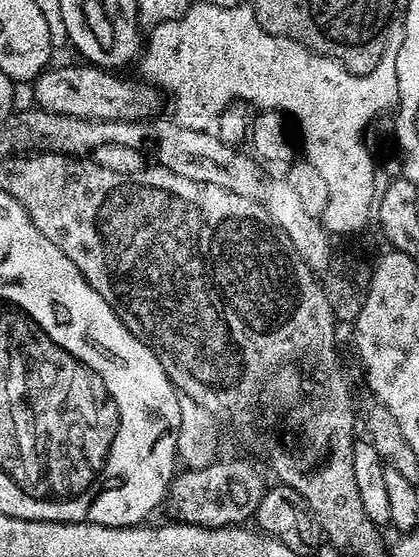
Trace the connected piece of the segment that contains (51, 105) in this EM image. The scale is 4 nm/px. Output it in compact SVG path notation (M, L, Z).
M83 63L82 68L54 68L42 73L33 81L33 103L45 112L64 114L85 120L144 120L161 117L162 89L149 82L137 84L134 80L120 80L113 71Z

